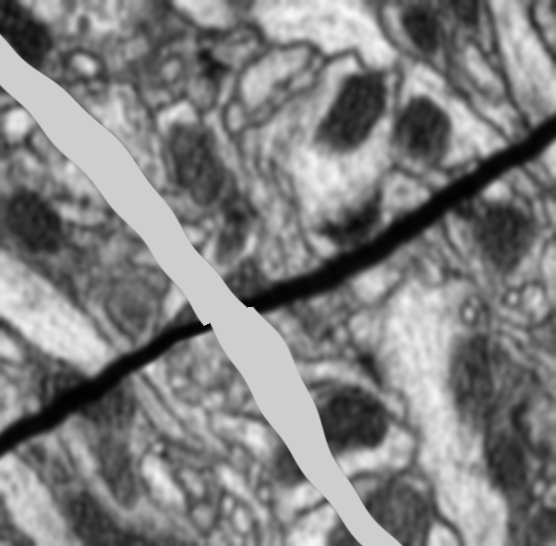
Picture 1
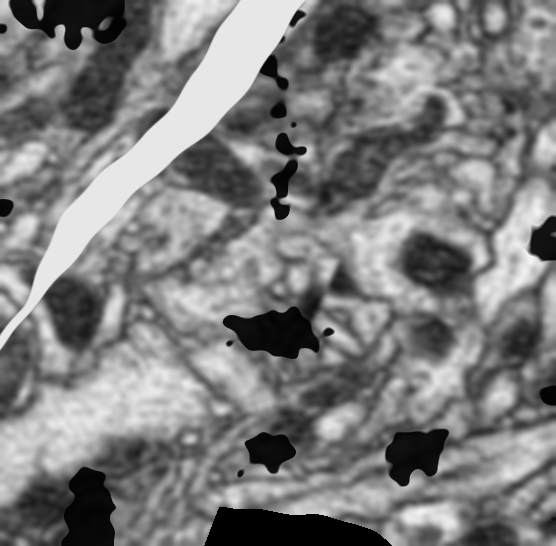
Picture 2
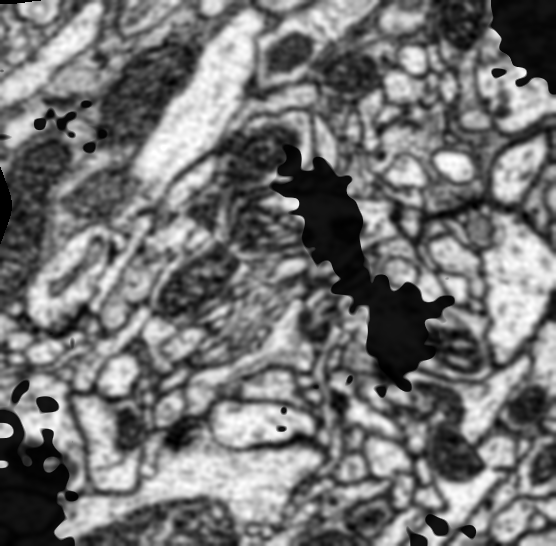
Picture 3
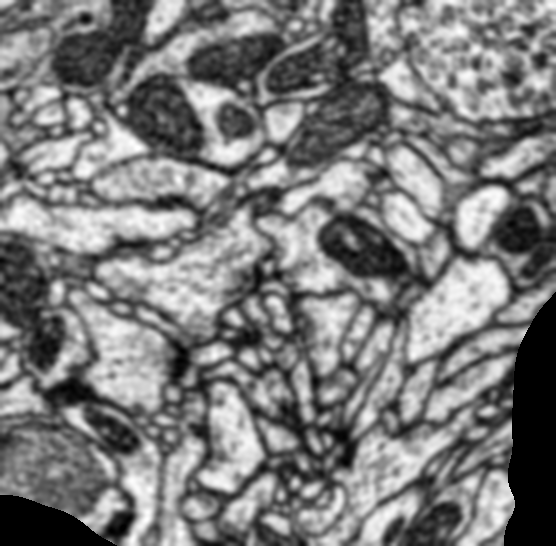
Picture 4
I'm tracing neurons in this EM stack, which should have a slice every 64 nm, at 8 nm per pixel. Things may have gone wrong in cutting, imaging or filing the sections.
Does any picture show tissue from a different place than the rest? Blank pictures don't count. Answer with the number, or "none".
none

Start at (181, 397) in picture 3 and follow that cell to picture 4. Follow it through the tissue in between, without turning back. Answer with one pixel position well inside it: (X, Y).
(163, 177)

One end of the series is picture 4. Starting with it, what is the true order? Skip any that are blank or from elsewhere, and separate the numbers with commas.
4, 2, 1, 3

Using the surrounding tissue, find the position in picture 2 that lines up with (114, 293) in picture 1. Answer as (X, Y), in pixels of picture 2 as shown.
(268, 102)

